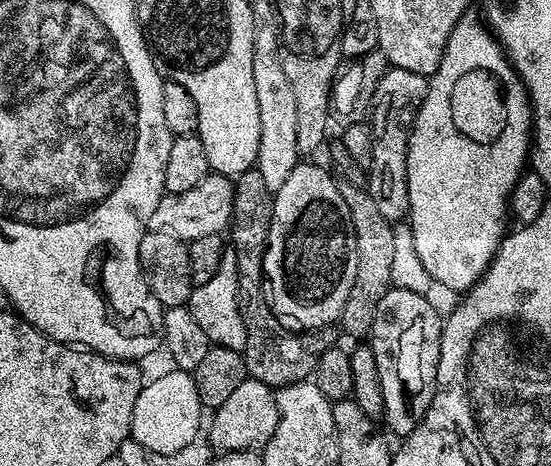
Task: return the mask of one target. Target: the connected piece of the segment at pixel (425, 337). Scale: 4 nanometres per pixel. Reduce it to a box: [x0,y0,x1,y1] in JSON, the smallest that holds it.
[369,289,444,436]

